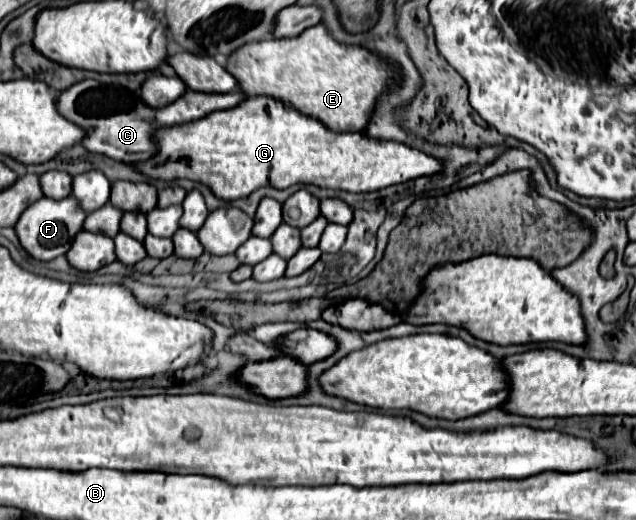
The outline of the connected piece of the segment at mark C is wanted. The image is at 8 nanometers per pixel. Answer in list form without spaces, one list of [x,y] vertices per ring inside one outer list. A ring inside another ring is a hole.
[[[85,79],[81,83],[75,83],[67,91],[59,95],[59,113],[77,123],[79,127],[87,129],[87,137],[83,139],[85,149],[93,153],[103,153],[115,161],[121,163],[139,163],[145,159],[151,159],[151,155],[157,155],[157,145],[155,145],[155,131],[159,127],[173,127],[189,121],[197,121],[213,111],[219,109],[231,109],[241,103],[247,95],[243,91],[233,91],[233,93],[199,93],[199,91],[187,91],[181,95],[175,103],[153,109],[145,105],[145,101],[139,97],[137,91],[129,91],[121,85],[103,85],[95,79]]]

